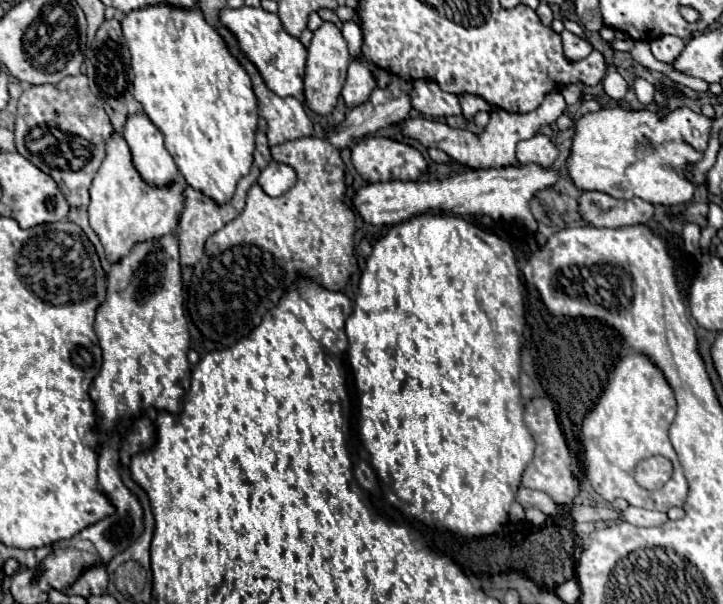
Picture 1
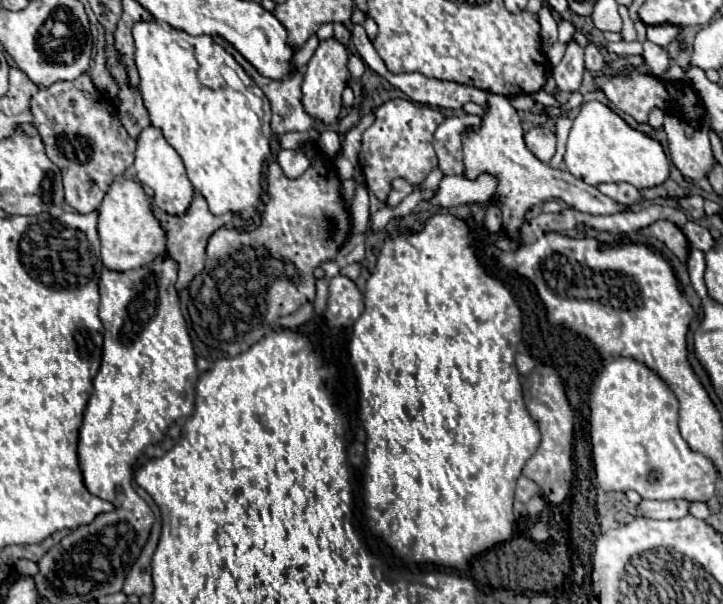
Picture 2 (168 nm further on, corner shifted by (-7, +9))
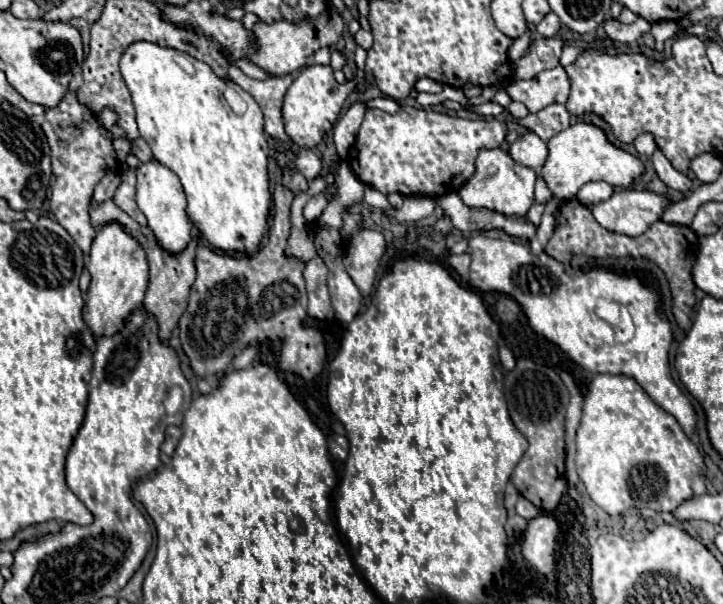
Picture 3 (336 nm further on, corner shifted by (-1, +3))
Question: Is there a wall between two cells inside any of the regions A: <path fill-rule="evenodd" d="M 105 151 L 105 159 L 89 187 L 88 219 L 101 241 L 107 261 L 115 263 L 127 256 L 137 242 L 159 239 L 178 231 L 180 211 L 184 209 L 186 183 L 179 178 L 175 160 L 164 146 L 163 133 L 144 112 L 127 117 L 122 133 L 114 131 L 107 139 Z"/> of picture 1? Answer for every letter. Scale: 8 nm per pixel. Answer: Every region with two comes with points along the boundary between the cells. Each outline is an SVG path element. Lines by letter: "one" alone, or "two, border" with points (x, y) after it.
A: two, border (122, 133), (130, 149), (132, 163), (145, 179), (150, 183), (160, 186), (178, 178)

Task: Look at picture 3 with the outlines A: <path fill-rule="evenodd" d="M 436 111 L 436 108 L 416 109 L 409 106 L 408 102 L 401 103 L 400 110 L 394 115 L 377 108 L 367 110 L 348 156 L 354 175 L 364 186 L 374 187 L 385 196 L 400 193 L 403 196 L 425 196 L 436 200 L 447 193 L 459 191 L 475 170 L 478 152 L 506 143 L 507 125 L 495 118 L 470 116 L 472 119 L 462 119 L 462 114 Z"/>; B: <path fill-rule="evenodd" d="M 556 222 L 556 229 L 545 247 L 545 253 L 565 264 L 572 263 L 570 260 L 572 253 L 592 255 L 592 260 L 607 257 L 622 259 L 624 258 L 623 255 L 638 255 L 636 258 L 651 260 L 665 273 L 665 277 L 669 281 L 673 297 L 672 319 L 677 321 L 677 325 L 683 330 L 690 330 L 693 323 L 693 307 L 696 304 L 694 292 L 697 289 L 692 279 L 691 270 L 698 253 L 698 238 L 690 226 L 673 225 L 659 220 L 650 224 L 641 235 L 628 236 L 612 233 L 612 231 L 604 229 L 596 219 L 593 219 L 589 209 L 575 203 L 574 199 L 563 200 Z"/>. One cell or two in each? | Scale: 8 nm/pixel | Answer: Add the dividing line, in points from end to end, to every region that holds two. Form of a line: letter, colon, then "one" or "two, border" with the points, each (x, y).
A: one
B: one

